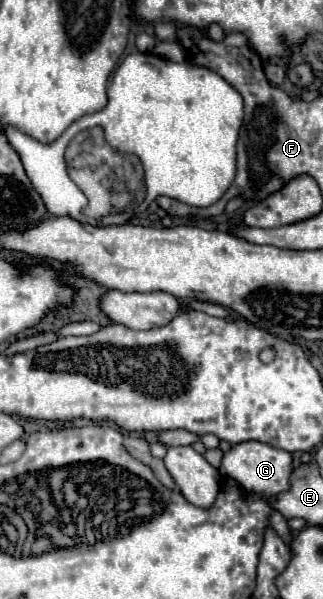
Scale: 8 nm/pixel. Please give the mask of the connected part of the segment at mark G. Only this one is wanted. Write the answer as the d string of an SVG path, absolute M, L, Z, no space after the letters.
M241 442L231 446L223 458L219 472L235 482L239 482L247 492L259 492L259 494L279 494L289 488L287 478L291 470L291 454L287 450L273 448L265 442Z

